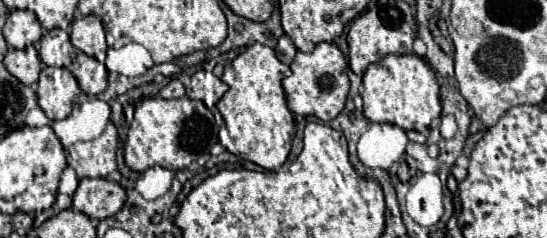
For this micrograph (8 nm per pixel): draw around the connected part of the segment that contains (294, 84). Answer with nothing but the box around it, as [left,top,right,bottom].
[282,43,350,121]

